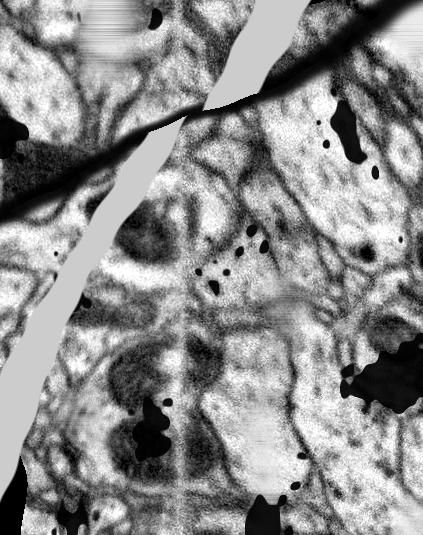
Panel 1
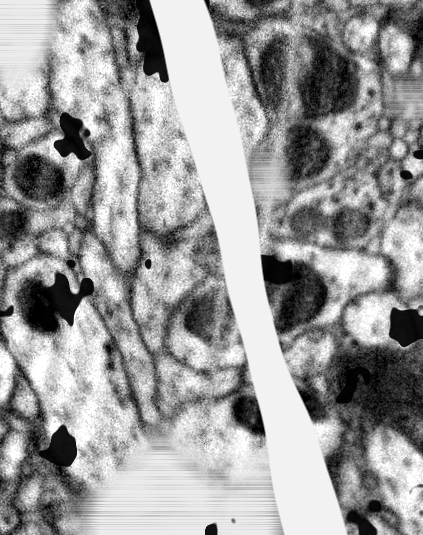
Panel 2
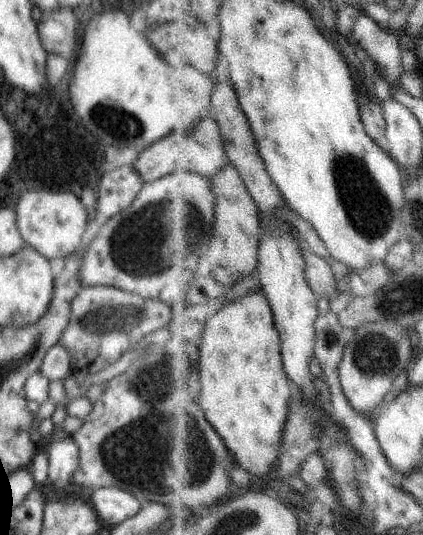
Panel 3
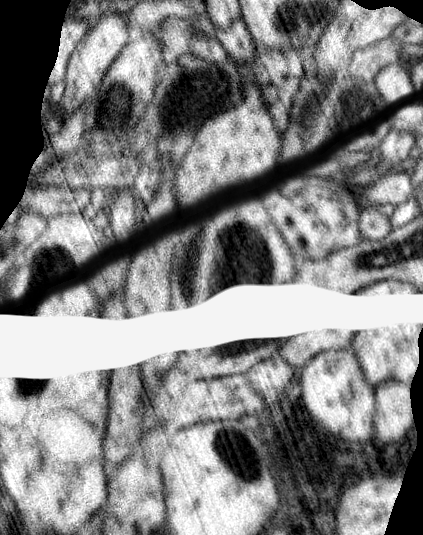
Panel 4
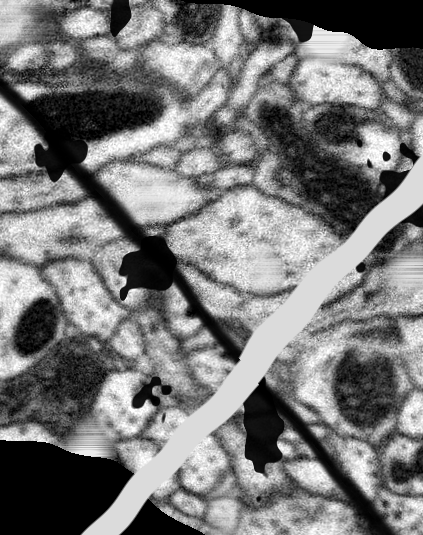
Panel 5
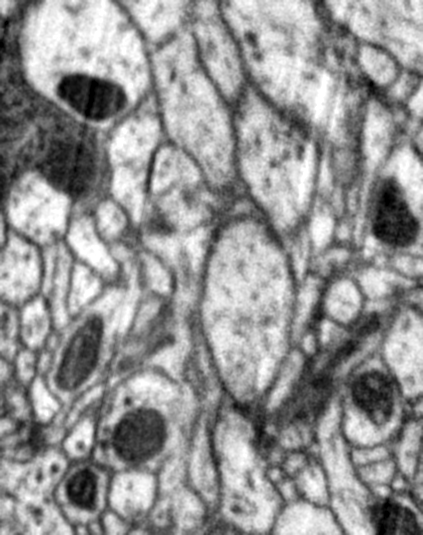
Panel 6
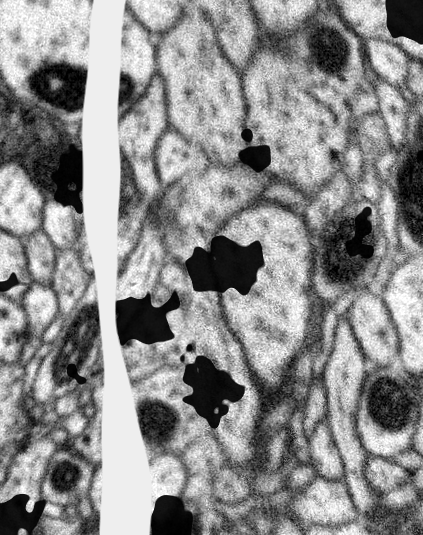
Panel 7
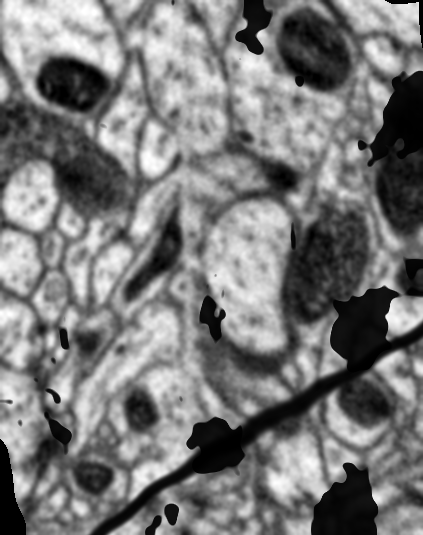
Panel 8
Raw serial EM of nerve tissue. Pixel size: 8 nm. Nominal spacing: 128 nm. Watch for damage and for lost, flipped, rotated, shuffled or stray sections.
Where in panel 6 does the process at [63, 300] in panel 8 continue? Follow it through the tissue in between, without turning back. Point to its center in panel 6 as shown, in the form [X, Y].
[35, 327]

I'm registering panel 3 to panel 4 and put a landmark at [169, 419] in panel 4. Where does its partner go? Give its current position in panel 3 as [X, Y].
[183, 114]

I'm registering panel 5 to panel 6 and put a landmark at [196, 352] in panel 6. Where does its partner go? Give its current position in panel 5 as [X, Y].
[263, 300]

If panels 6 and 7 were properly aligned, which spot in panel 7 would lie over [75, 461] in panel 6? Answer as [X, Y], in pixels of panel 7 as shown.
[57, 460]

